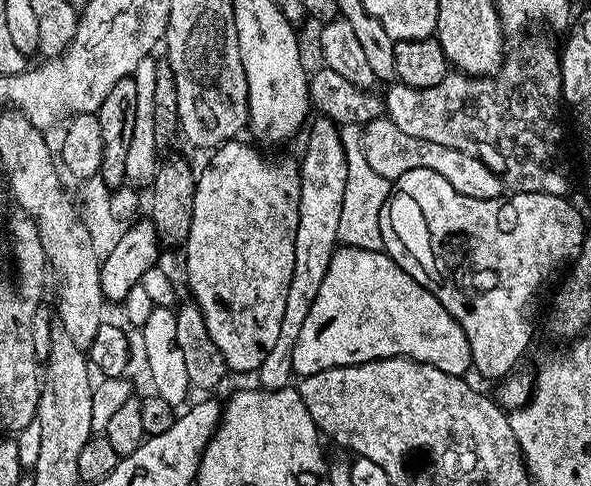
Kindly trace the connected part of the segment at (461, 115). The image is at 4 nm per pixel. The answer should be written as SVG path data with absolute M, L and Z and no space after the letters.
M529 39L522 45L518 51L510 50L506 54L505 61L500 69L493 75L488 77L478 77L468 73L450 73L443 77L443 81L439 81L439 85L431 85L427 89L415 89L408 87L399 82L394 82L389 92L384 92L385 109L387 117L395 125L399 125L399 129L403 129L403 133L407 133L407 137L419 137L427 141L435 141L435 145L447 145L451 149L459 149L467 151L471 155L477 156L494 173L500 175L506 184L514 183L514 188L522 191L546 191L552 195L568 196L569 192L569 175L565 172L565 151L561 148L561 140L565 135L559 127L561 123L561 111L563 112L563 100L561 97L561 56L558 48L553 48L545 39Z

